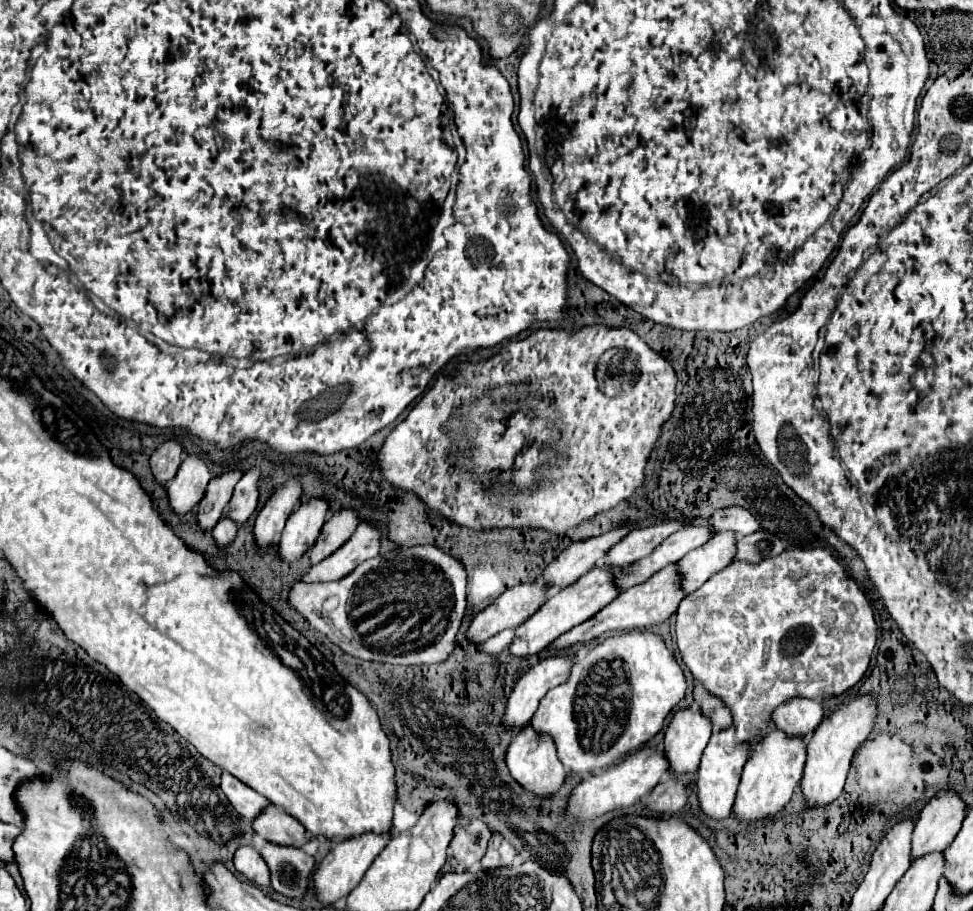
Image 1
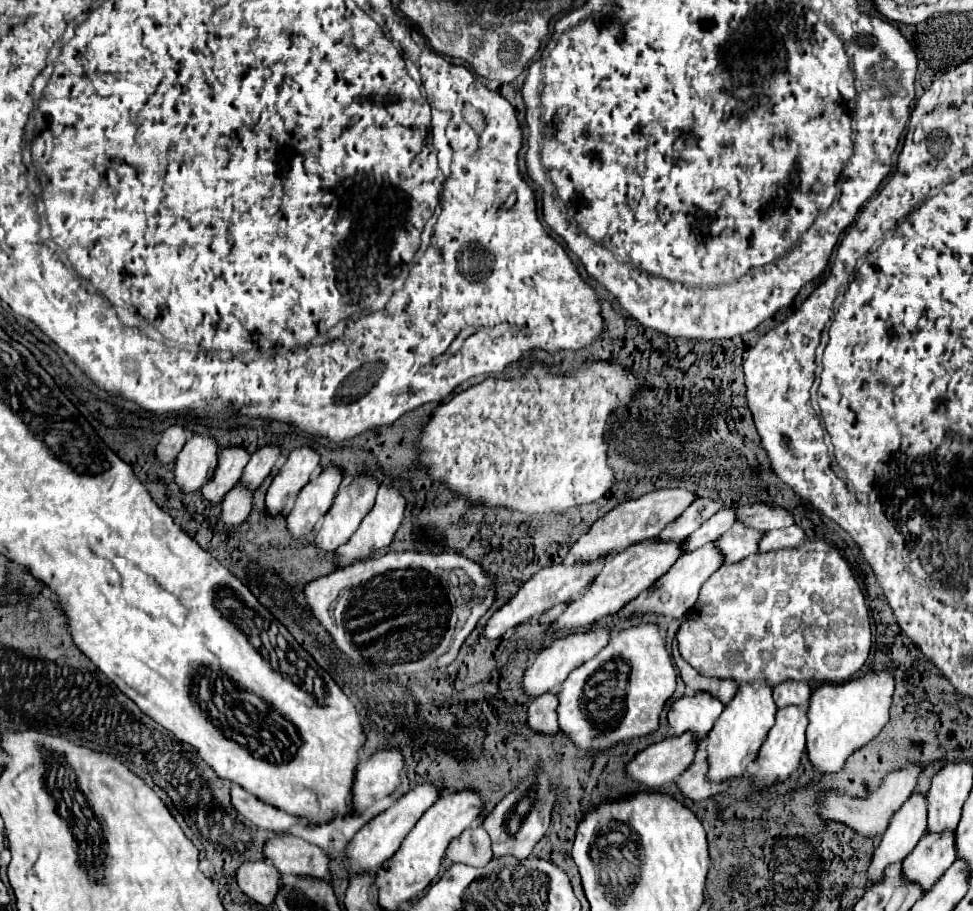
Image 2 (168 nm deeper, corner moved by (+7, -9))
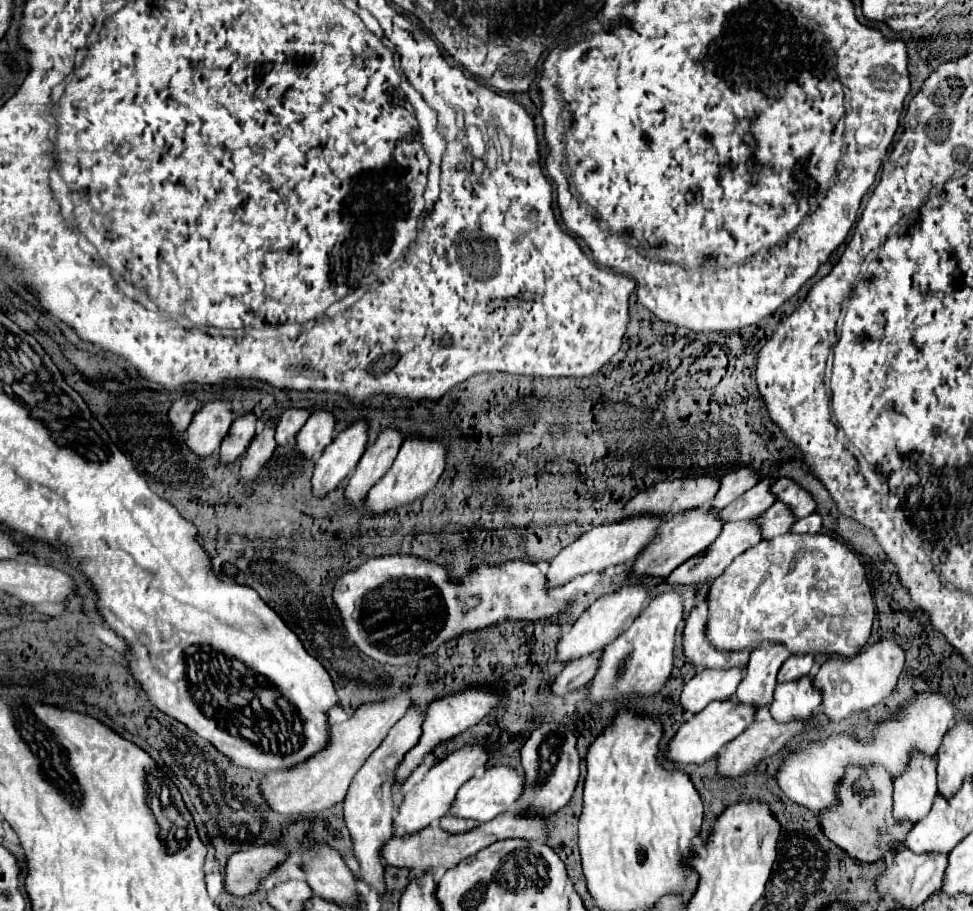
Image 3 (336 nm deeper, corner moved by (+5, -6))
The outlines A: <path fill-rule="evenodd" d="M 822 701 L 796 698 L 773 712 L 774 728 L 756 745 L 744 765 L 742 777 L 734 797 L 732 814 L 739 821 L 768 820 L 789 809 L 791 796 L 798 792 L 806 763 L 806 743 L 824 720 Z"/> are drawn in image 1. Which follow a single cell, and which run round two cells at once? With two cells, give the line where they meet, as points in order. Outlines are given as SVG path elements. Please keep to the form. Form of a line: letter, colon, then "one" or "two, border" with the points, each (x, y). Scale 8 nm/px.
A: two, border (774, 728), (779, 728), (786, 735), (800, 738), (805, 744)

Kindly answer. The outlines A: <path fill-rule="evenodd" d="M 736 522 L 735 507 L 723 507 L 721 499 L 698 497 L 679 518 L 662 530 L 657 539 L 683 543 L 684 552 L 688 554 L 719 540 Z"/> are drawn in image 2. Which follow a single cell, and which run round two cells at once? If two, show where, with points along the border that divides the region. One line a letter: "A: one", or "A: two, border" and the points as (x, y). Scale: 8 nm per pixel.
A: two, border (723, 507), (706, 519), (683, 542)

